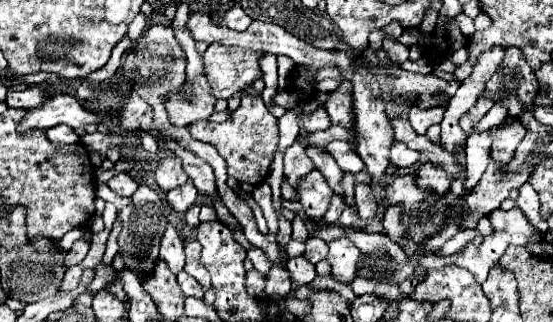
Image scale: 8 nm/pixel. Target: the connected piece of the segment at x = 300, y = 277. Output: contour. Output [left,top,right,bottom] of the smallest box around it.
[287,255,317,293]

